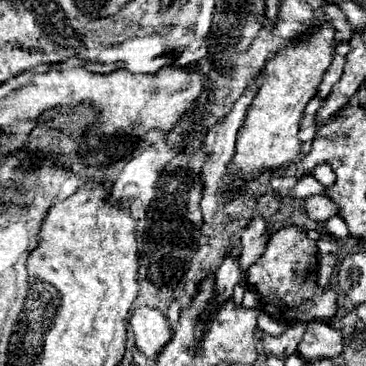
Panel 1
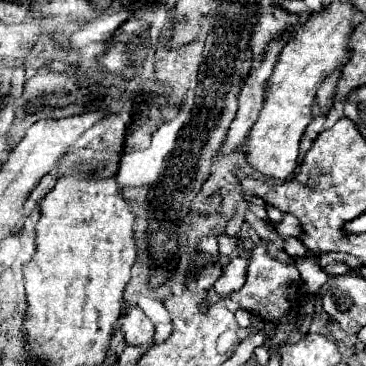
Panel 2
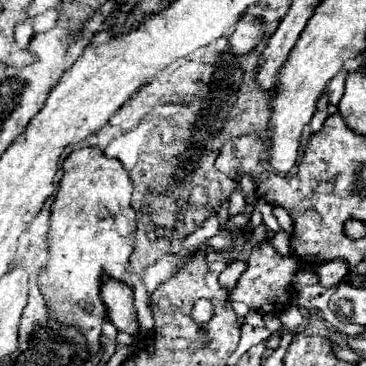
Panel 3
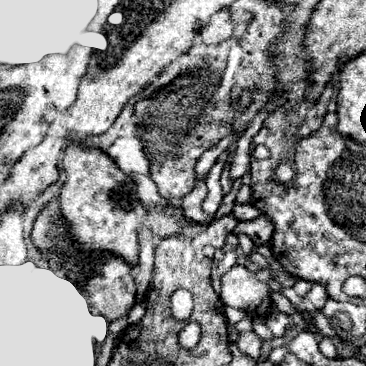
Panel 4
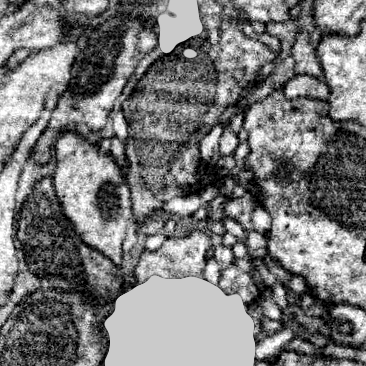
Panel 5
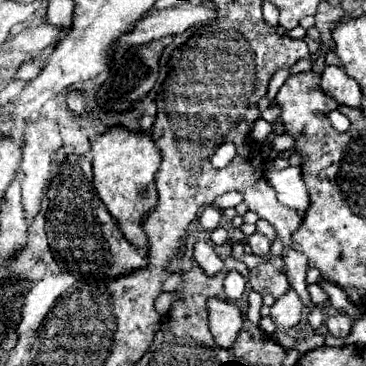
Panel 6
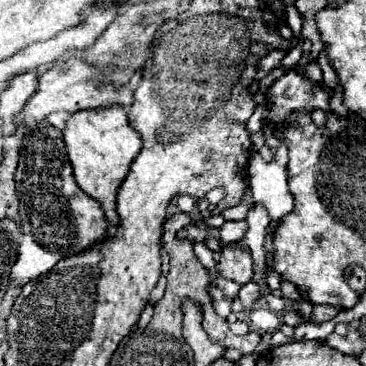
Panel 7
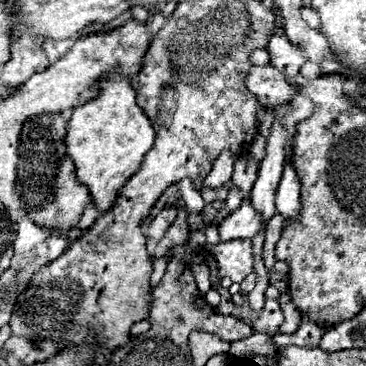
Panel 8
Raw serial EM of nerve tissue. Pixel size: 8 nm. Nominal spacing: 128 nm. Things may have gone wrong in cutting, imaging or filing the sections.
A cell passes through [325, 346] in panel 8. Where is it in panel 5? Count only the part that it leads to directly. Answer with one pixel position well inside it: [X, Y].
[351, 326]

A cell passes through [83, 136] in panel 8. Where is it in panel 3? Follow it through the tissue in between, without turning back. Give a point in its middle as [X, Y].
[92, 230]

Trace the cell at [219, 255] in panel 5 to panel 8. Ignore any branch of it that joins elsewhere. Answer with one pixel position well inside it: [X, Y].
[246, 222]

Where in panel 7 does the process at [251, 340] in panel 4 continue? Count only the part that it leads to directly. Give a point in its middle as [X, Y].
[249, 295]

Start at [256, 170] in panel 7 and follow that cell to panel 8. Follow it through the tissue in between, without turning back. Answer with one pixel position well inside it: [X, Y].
[288, 197]

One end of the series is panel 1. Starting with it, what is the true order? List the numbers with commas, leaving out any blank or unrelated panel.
1, 2, 3, 4, 5, 6, 7, 8

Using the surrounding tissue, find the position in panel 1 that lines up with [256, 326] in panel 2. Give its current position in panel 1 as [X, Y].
[264, 306]

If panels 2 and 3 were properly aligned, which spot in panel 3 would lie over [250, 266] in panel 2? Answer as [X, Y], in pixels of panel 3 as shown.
[255, 270]

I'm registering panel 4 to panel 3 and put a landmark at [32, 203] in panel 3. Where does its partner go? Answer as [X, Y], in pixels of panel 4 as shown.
[30, 210]

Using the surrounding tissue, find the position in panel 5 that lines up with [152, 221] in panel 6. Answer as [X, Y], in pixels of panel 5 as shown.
[118, 222]

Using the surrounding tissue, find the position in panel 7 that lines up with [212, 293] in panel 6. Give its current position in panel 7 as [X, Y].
[185, 283]

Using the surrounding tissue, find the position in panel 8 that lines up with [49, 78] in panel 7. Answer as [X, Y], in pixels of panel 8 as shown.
[53, 77]

